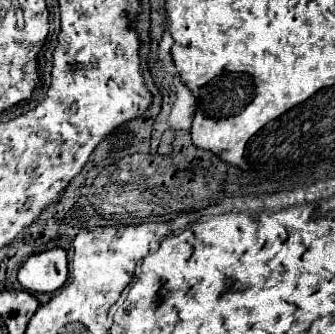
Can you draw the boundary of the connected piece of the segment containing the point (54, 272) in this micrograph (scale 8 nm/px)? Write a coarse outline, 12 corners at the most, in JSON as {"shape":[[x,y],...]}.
{"shape":[[60,247],[24,261],[24,289],[52,293],[66,283],[68,261]]}

